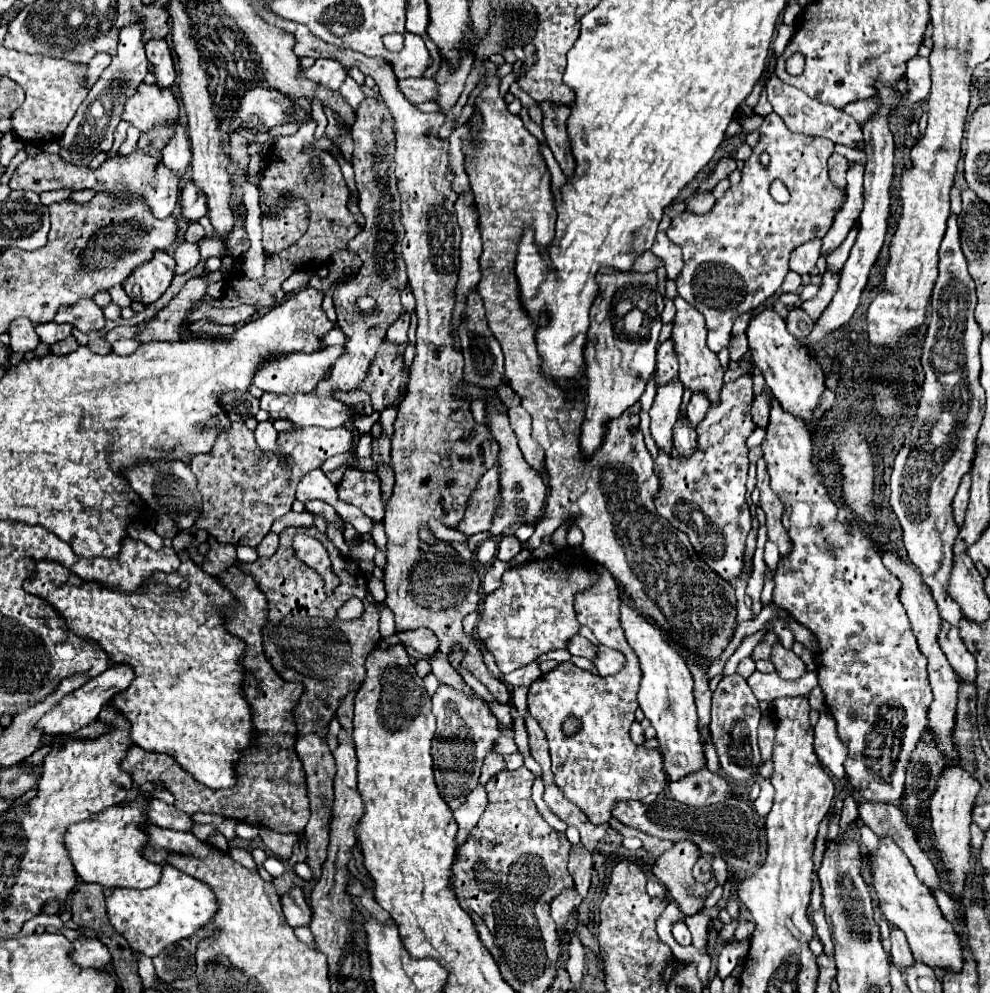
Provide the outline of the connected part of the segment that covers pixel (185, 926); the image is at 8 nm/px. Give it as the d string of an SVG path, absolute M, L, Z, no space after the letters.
M164 864L162 878L156 886L146 890L118 888L106 898L106 910L110 924L128 940L130 948L154 958L166 946L190 938L198 928L210 922L218 912L218 898L208 884L180 872L172 864Z

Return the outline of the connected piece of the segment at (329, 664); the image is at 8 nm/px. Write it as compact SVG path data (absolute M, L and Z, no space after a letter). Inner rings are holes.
M286 528L280 534L280 546L278 552L272 558L258 558L252 564L238 562L238 568L242 572L250 572L254 580L258 580L258 588L264 592L270 612L268 612L268 624L264 626L264 652L270 664L276 668L276 672L288 680L288 682L300 682L304 686L304 694L300 700L300 706L296 708L296 724L298 724L298 742L296 752L304 764L306 770L306 782L308 782L308 798L310 798L310 822L306 826L308 836L308 858L306 862L314 870L312 884L320 878L322 862L326 860L326 846L328 846L328 826L332 816L332 780L336 774L334 756L328 750L326 734L328 724L336 716L336 710L342 702L342 698L358 688L364 678L364 662L370 650L374 650L380 642L380 616L378 608L366 600L366 574L356 572L354 568L350 574L346 572L340 576L340 584L332 594L326 594L324 580L310 568L308 564L302 564L294 556L292 538L302 532L318 538L326 550L338 550L334 548L326 536L318 534L316 528ZM358 596L364 602L364 614L358 620L352 622L340 622L336 618L336 610L350 598Z

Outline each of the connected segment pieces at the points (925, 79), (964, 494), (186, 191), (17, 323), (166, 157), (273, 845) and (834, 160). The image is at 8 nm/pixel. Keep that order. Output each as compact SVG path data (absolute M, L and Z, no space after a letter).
M914 56L912 60L908 60L906 66L908 66L906 72L908 94L902 98L902 104L914 104L924 100L930 92L930 62L928 58Z
M968 472L964 478L962 478L962 484L958 488L958 494L954 498L954 518L956 518L956 524L964 524L964 518L966 518L966 508L968 508L968 502L970 502L970 480L972 480L972 472Z
M186 182L182 188L180 204L182 204L182 214L186 222L206 216L206 196L202 196L202 190L194 188L194 184L190 182Z
M18 318L10 324L10 346L14 352L18 354L26 354L26 352L34 352L36 346L40 344L38 334L34 330L34 324L30 324L30 320L26 318Z
M176 124L172 138L162 150L162 162L166 164L166 168L178 172L178 176L184 176L190 164L190 138L186 136L186 124Z
M262 828L260 830L260 838L264 842L264 846L274 852L274 856L288 860L292 856L292 848L298 842L298 834L290 832L290 834L276 834L270 828Z
M832 154L828 160L828 170L830 170L830 180L838 186L844 188L846 186L846 172L848 172L848 160L844 156Z

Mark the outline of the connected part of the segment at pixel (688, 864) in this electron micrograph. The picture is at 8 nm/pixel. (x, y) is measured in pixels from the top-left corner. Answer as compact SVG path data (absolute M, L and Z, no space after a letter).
M682 840L672 850L666 850L654 864L656 878L666 886L682 914L700 912L704 908L704 896L716 886L714 882L700 884L692 878L692 866L696 860L698 848L690 840Z

